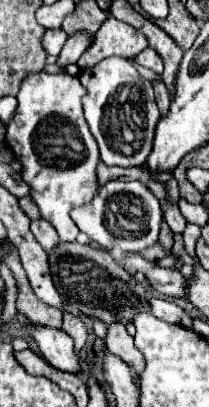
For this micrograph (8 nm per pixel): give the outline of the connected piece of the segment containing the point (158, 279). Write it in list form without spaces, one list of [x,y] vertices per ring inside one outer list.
[[[123,254],[121,264],[125,268],[141,270],[147,276],[149,284],[155,288],[155,292],[159,292],[163,296],[173,296],[173,298],[185,298],[187,282],[181,276],[181,272],[177,272],[173,268],[159,268],[159,266],[153,268],[155,262],[143,260],[141,256],[135,256],[135,254]]]

